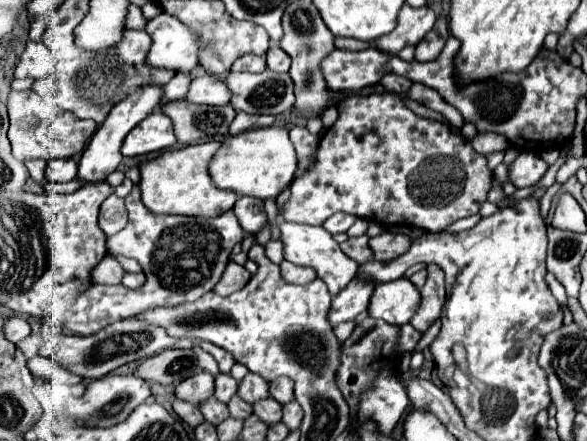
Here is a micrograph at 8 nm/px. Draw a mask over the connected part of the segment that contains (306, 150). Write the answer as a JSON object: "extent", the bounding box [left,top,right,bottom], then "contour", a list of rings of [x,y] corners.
{"extent":[289,127,319,175],"contour":[[[291,127],[289,129],[289,137],[295,145],[295,151],[297,151],[297,159],[303,161],[299,163],[297,167],[297,175],[303,173],[303,169],[307,169],[311,163],[307,163],[311,159],[311,155],[317,151],[317,145],[319,145],[319,137],[317,135],[311,135],[305,127]]]}

